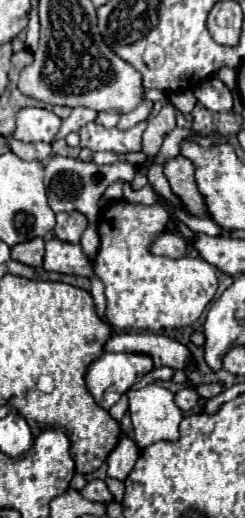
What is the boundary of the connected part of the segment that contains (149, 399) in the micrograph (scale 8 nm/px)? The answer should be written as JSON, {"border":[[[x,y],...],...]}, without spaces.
{"border":[[[147,384],[145,388],[139,390],[129,390],[129,414],[131,414],[131,422],[135,428],[135,440],[139,448],[147,448],[155,442],[167,440],[167,442],[177,442],[179,438],[179,424],[183,420],[183,412],[181,408],[175,404],[175,394],[169,392],[163,386]]]}

